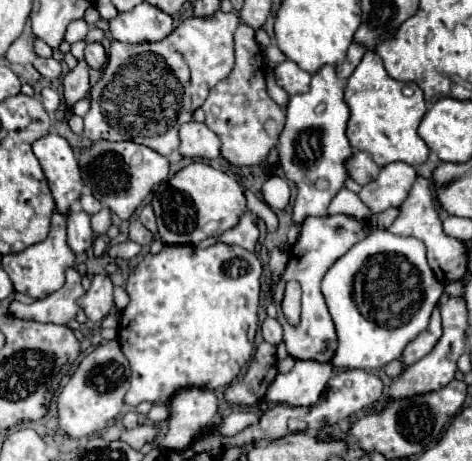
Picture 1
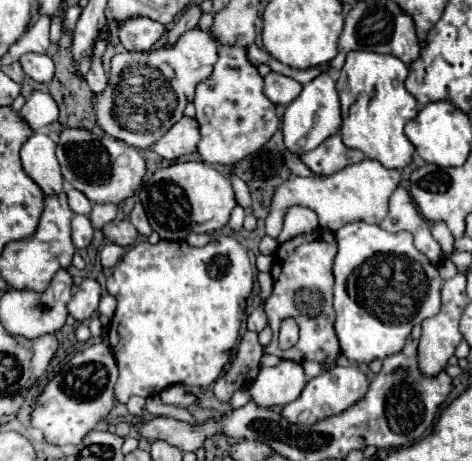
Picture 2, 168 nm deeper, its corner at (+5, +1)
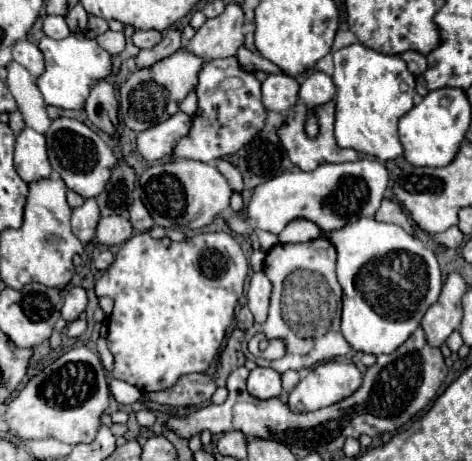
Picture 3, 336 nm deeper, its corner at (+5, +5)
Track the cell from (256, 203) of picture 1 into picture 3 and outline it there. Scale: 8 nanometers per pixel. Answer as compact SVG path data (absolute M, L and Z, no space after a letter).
M220 159L216 167L218 167L218 171L228 179L230 187L232 187L236 193L242 193L242 189L244 189L244 181L242 181L240 171L238 171L232 163L228 163L228 161L224 161L224 159Z

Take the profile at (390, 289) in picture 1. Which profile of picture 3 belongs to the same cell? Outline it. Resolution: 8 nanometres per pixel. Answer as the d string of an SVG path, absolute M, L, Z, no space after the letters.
M360 217L352 225L344 225L326 235L336 251L336 273L342 287L342 335L354 351L382 355L396 351L420 325L426 309L434 305L442 291L442 273L434 251L418 237L406 233L392 223L380 223L368 217Z

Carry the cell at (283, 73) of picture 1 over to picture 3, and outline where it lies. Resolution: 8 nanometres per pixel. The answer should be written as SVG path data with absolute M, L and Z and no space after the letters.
M268 75L262 83L262 103L268 111L286 111L298 99L298 81L290 75Z

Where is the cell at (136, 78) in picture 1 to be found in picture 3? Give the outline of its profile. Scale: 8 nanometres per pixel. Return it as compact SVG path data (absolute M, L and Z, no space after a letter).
M178 49L176 53L172 53L172 57L166 57L164 61L158 61L148 69L136 69L134 73L130 73L126 81L120 85L120 99L118 99L120 101L118 113L124 125L140 133L172 117L178 111L180 101L196 89L202 65L204 61L200 61L200 57L192 57L192 53L184 53L184 49Z

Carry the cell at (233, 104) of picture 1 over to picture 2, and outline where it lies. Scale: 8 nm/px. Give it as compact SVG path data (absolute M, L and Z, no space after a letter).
M218 49L218 61L214 65L214 71L208 79L196 85L196 121L200 125L200 143L198 143L198 155L202 157L204 163L218 163L218 165L234 165L242 161L244 157L256 153L278 129L278 117L276 117L276 107L268 97L264 97L264 81L258 75L256 67L248 61L246 49Z

